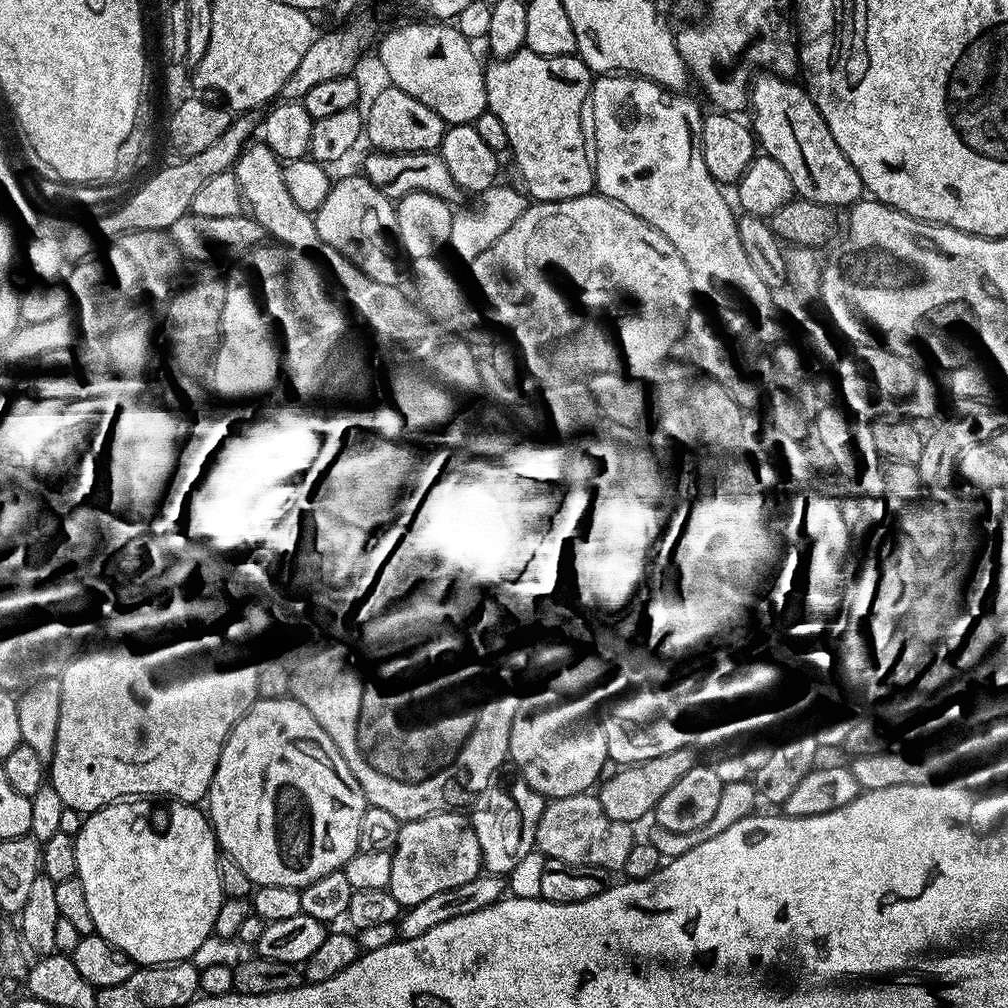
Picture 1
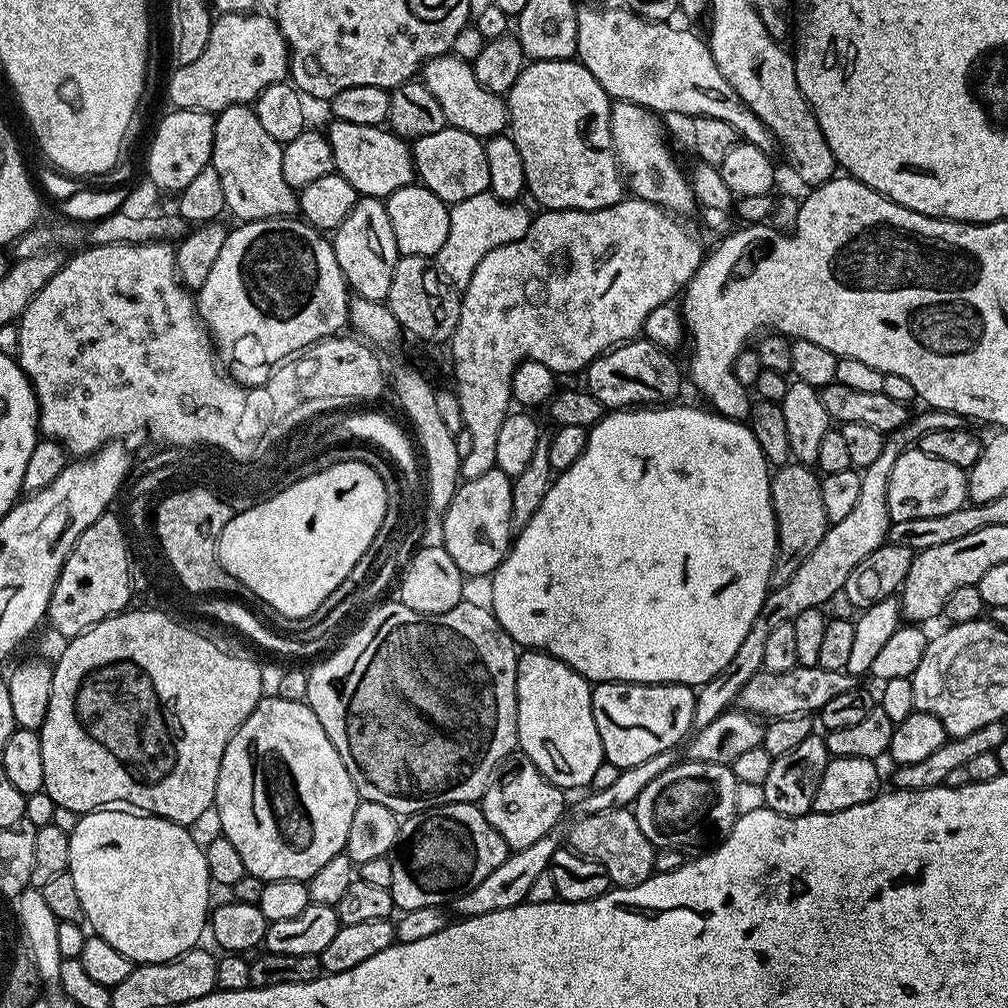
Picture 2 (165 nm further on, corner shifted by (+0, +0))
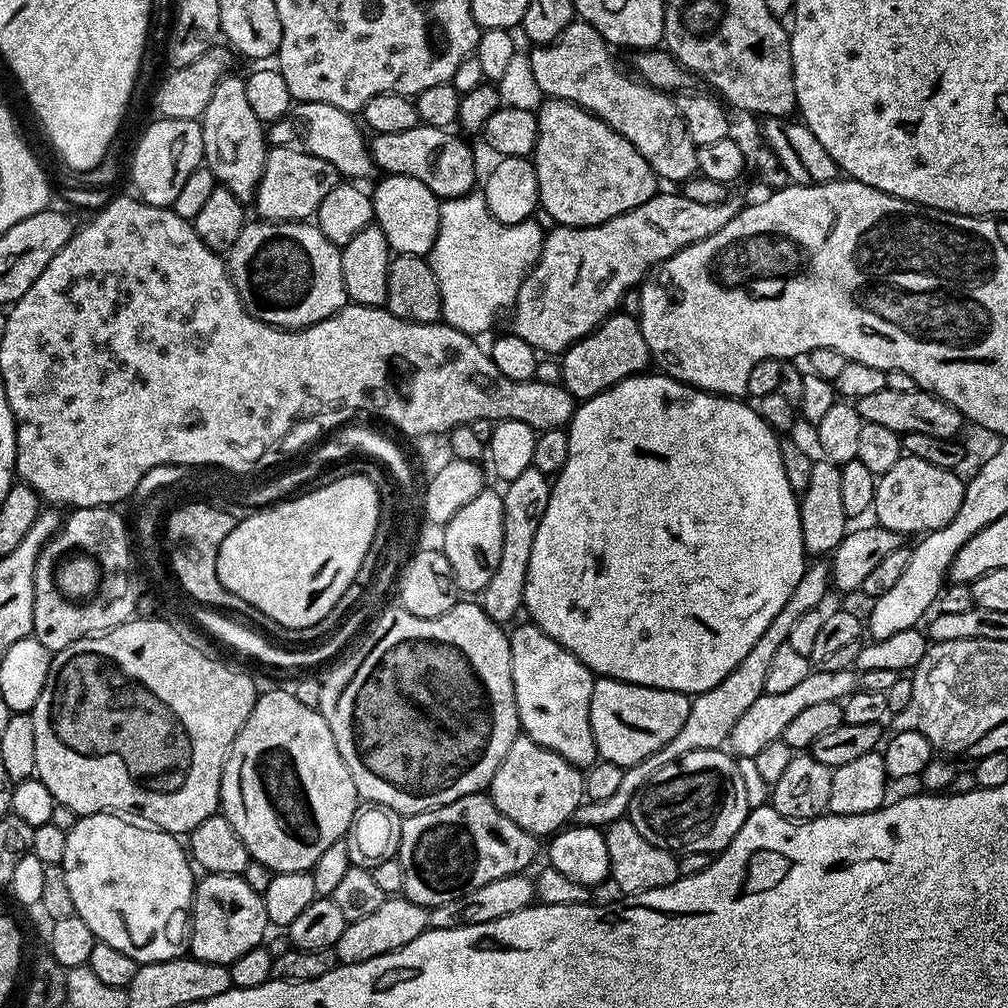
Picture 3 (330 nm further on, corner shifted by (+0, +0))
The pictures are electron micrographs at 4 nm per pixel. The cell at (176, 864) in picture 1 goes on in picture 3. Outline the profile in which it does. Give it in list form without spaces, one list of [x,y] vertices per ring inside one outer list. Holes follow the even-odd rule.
[[[110,812],[79,817],[67,833],[63,866],[66,882],[70,885],[70,898],[74,898],[76,915],[90,926],[97,941],[114,946],[114,950],[122,950],[122,954],[134,958],[137,965],[174,960],[185,955],[194,895],[194,868],[185,845],[181,841],[180,845],[173,833]]]

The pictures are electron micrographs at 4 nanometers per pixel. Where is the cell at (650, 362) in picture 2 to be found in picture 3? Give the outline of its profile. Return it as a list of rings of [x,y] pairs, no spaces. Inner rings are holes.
[[[621,310],[607,316],[591,334],[570,345],[559,360],[559,383],[580,402],[605,392],[607,388],[613,388],[626,378],[641,375],[647,369],[644,367],[650,364],[646,338],[642,338],[639,319],[630,317]]]

